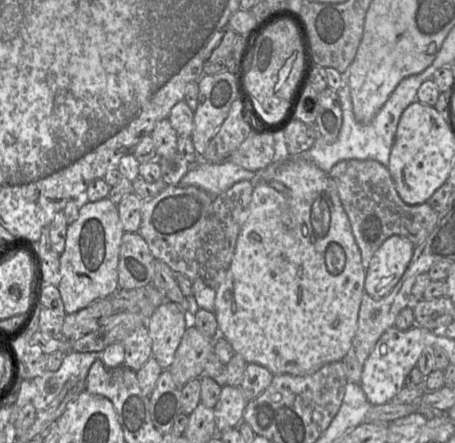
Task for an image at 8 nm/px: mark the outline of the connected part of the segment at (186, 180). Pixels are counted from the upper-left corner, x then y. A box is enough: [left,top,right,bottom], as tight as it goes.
[179,160,256,198]

